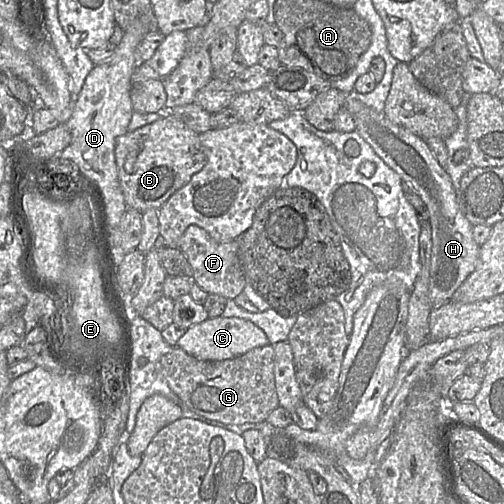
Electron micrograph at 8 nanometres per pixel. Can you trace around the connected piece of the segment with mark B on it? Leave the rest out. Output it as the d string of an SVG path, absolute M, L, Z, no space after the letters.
M166 114L153 123L116 138L114 153L125 202L128 208L140 212L149 208L159 209L207 162L199 134L178 118Z

